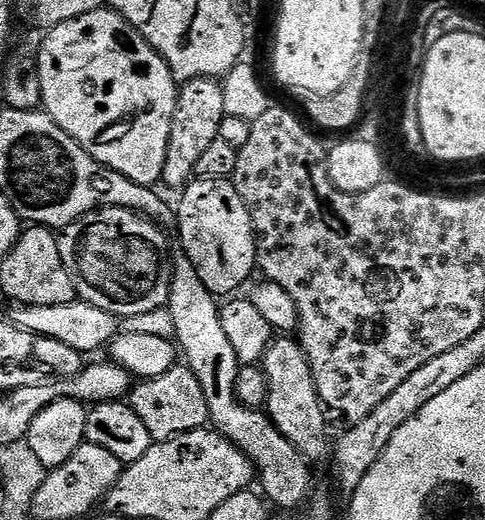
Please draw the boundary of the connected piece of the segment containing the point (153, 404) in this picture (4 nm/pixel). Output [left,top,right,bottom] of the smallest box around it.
[129,364,209,442]

